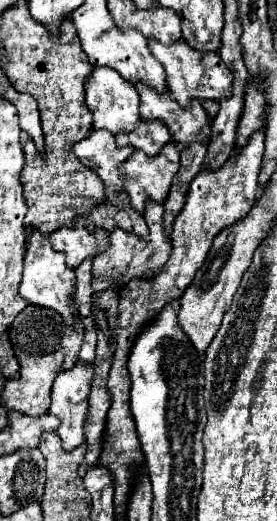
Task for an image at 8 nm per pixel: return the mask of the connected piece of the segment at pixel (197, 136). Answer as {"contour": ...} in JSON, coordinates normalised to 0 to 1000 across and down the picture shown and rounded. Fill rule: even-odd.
{"contour":[[[498,161],[505,180],[505,230],[578,230],[621,257],[621,269],[657,280],[693,273],[744,273],[758,261],[758,226],[722,196],[693,196],[679,211],[650,207],[614,180],[570,180],[563,173]]]}

